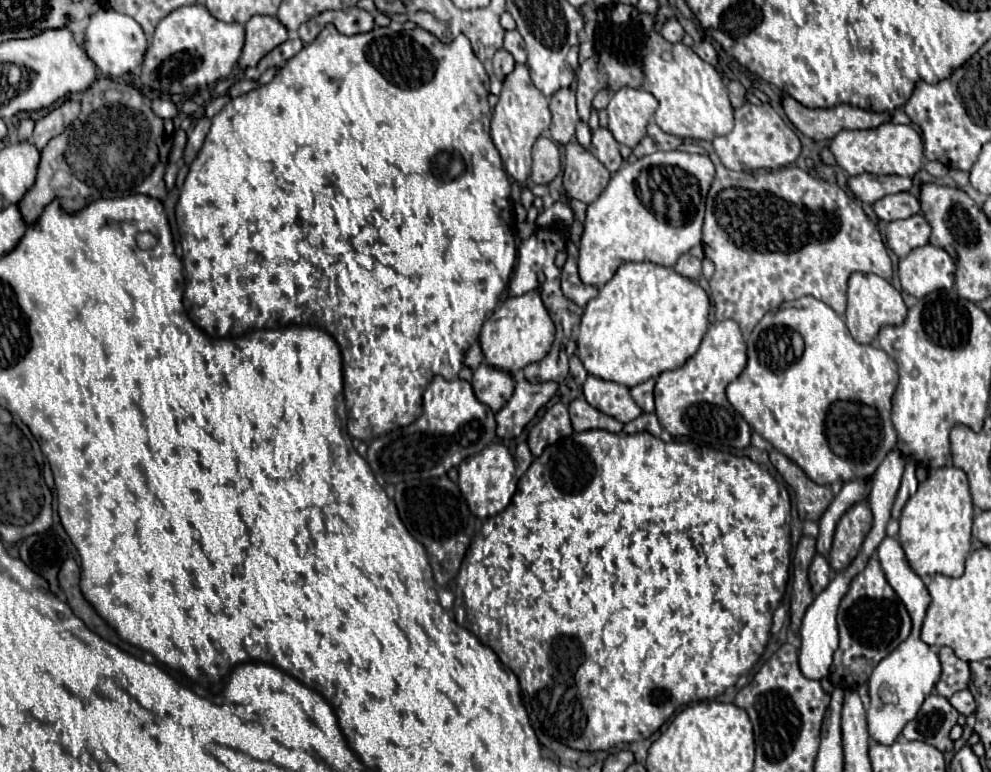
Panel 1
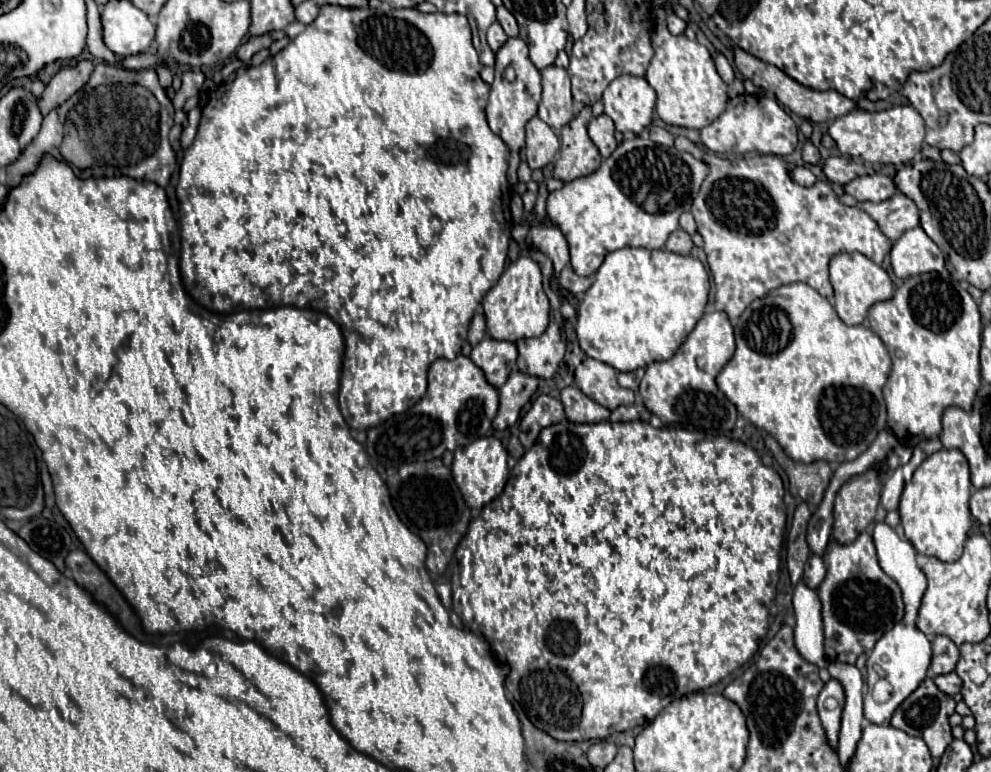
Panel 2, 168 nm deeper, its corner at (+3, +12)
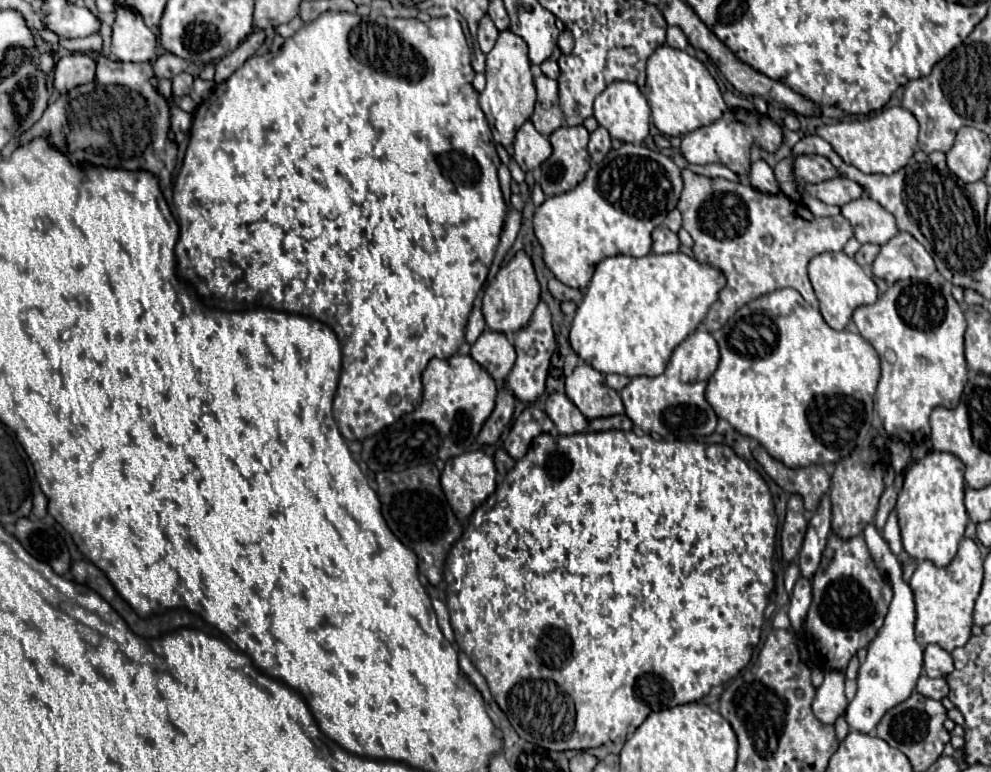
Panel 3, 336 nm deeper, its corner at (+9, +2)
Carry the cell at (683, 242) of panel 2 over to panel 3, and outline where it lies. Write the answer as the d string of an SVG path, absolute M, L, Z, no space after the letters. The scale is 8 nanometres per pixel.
M658 226L654 230L654 236L652 236L652 250L656 254L668 254L668 252L676 252L680 246L680 240L678 236L668 230L666 226Z

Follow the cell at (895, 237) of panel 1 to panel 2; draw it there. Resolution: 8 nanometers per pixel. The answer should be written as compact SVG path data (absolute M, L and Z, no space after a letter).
M900 192L886 202L860 202L858 208L866 210L892 242L900 238L904 230L920 224L920 210L916 210L916 204Z

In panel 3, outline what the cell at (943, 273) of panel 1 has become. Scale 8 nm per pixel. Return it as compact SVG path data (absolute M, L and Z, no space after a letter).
M898 232L894 238L882 244L870 268L872 276L882 278L888 284L902 278L922 280L936 270L932 256L908 232Z

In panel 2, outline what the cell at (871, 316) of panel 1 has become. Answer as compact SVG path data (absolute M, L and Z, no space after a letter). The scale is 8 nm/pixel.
M858 252L838 254L830 260L830 282L834 286L834 296L836 296L834 308L842 318L842 322L848 326L862 324L868 316L870 306L874 306L876 302L884 302L894 294L894 284L886 274L886 270Z

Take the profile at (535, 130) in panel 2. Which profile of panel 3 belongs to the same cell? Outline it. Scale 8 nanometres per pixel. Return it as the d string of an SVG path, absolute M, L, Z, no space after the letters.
M524 122L514 138L514 160L524 172L538 168L552 154L546 136L536 132L532 122Z

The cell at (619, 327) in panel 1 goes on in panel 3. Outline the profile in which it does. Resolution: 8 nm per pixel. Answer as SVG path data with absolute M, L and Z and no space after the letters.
M684 252L670 254L646 254L642 258L632 256L612 256L604 258L590 280L582 304L578 306L572 328L570 344L576 354L602 374L622 374L622 376L660 376L674 352L674 348L694 332L706 318L710 306L724 288L726 278L712 264L698 262Z

